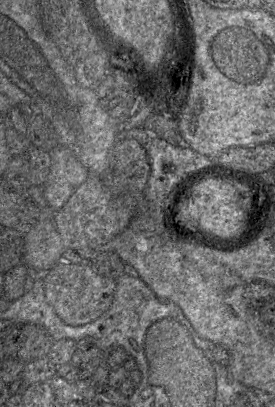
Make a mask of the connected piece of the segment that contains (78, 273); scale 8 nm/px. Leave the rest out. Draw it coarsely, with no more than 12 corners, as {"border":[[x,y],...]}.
{"border":[[58,262],[43,273],[47,302],[68,325],[110,308],[116,280]]}

